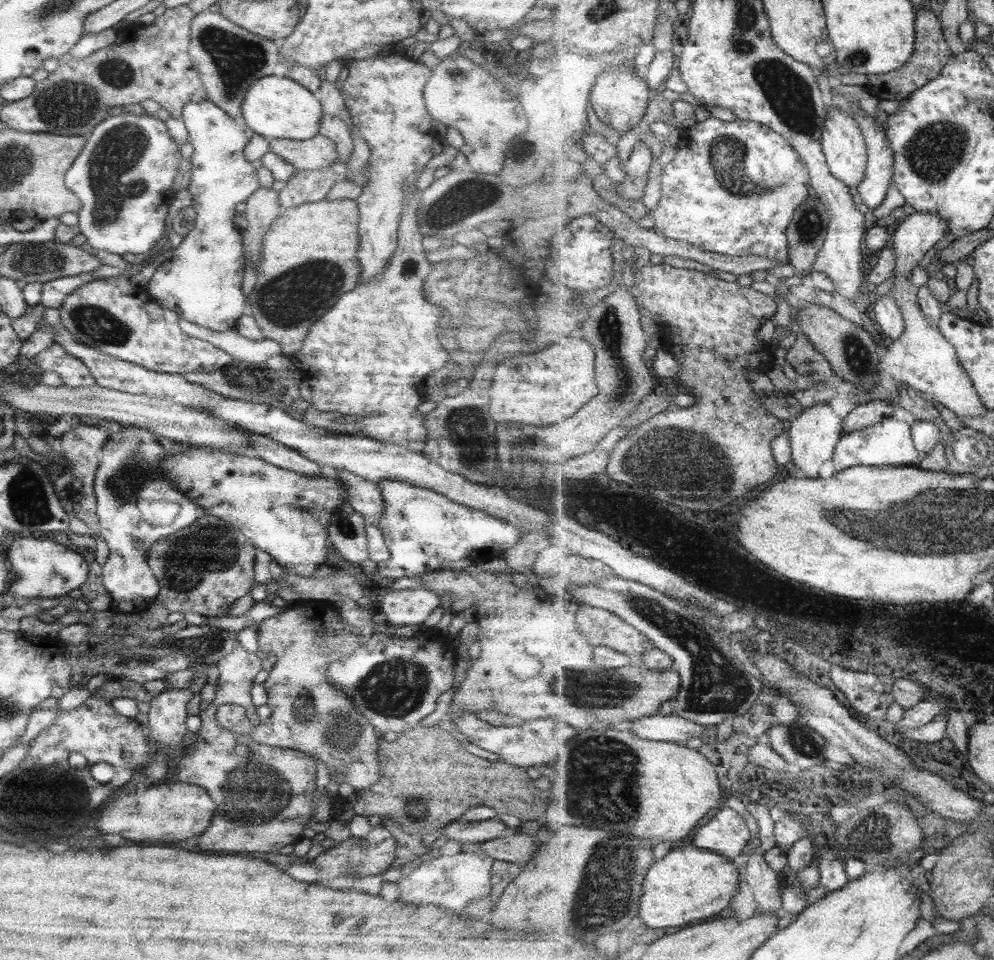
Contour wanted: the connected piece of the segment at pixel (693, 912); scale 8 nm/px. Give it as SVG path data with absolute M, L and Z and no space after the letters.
M697 846L673 850L663 860L655 862L653 870L647 874L639 914L644 926L659 929L687 926L721 914L730 908L741 890L743 876L739 867L739 861Z

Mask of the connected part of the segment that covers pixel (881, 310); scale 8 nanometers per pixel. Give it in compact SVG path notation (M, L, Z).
M891 292L873 300L873 312L882 332L896 341L906 329L901 309Z

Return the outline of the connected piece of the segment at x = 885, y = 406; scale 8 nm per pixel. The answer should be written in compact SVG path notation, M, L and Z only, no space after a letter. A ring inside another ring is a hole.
M886 399L866 401L862 405L853 406L844 418L844 432L849 434L856 430L879 424L885 418L893 417L896 405Z

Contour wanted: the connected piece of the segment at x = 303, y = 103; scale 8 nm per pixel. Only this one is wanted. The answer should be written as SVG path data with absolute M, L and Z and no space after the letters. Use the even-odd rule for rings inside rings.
M279 73L254 80L246 90L240 111L243 124L268 141L271 139L307 140L318 133L322 115L320 100L316 94L309 92L297 82L280 76Z

